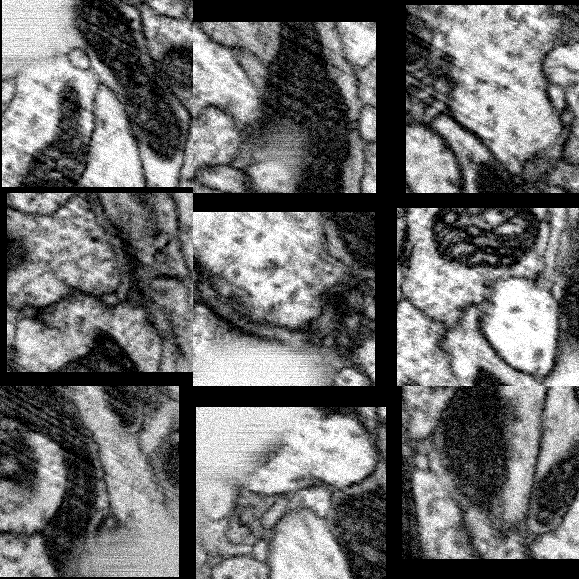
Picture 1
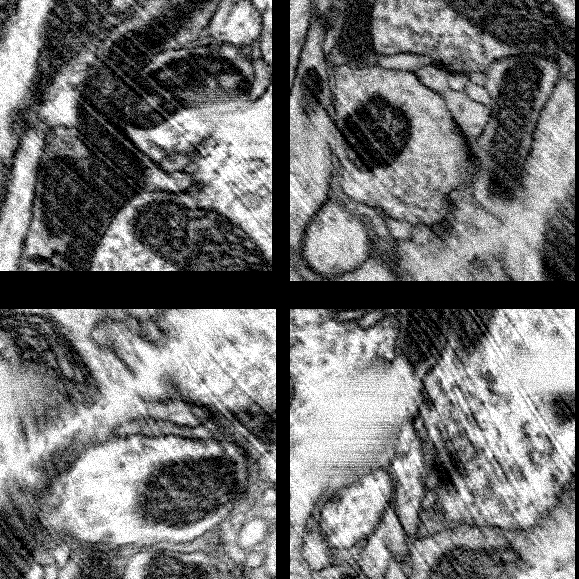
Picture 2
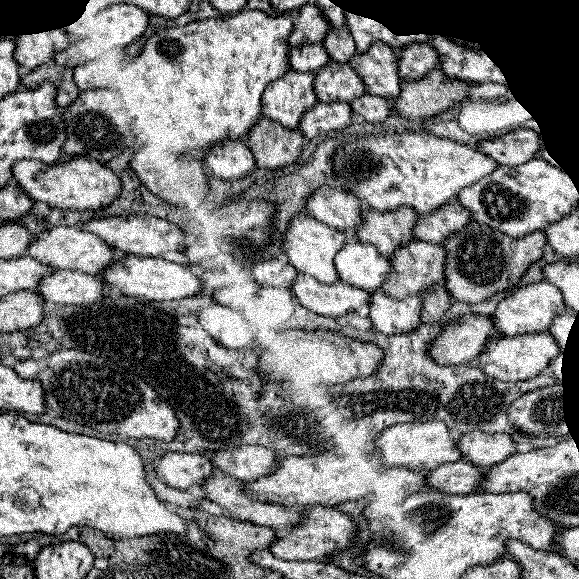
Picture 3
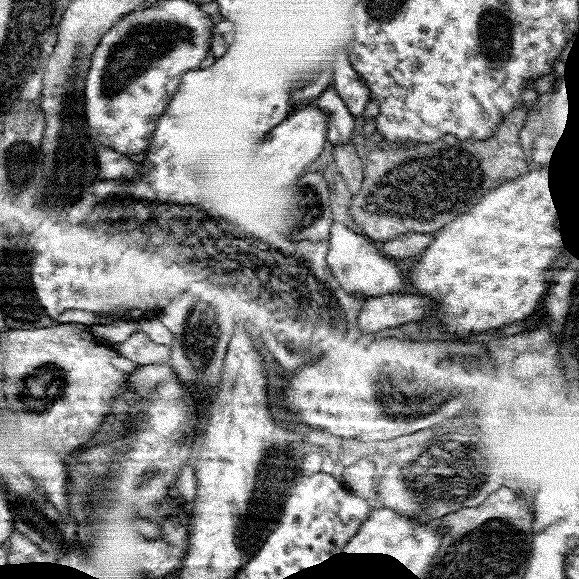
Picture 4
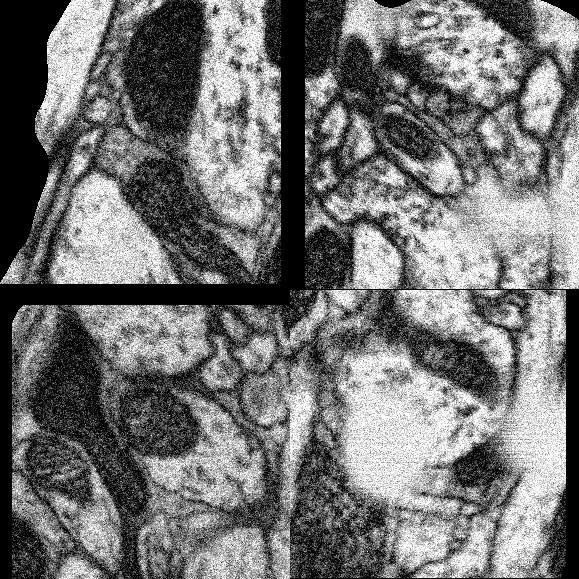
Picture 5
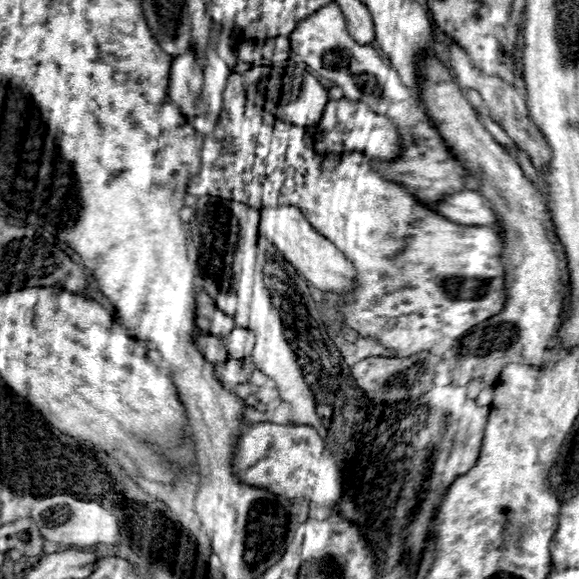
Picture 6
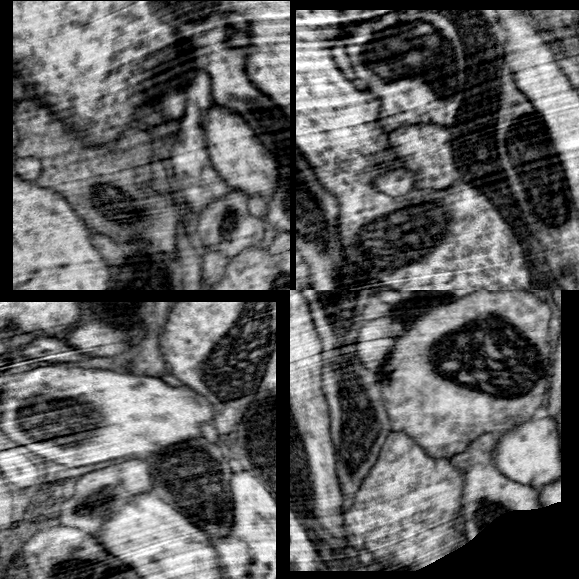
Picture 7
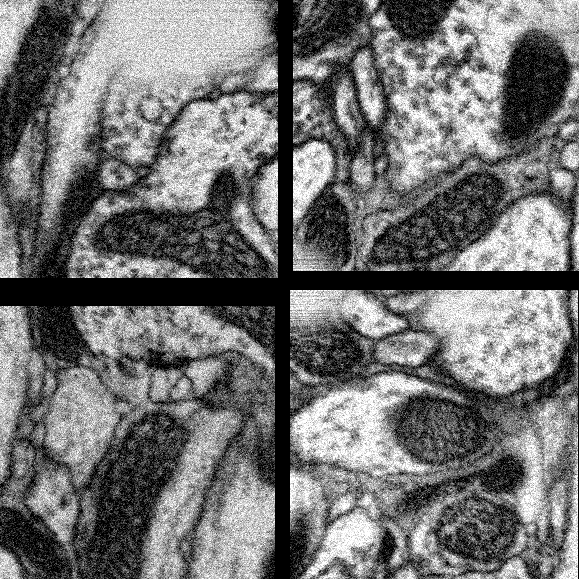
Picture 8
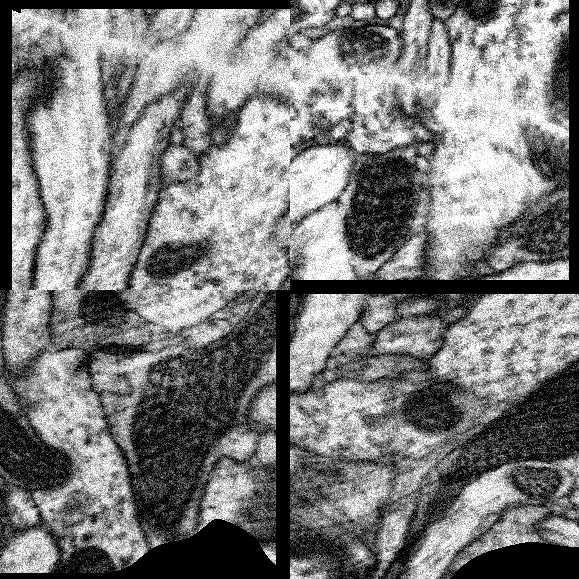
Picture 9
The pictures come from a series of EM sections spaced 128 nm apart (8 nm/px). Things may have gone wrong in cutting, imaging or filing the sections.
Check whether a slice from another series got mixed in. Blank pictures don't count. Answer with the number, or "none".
3

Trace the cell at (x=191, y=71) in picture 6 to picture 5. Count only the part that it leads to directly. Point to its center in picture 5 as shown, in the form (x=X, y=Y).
(x=335, y=121)

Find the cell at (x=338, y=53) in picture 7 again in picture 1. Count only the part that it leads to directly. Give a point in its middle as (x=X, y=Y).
(x=556, y=95)

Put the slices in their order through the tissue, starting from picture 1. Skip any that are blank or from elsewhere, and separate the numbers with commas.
1, 7, 2, 4, 8, 5, 9, 6

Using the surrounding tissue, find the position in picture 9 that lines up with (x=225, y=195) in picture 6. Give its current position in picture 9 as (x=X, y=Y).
(x=384, y=146)

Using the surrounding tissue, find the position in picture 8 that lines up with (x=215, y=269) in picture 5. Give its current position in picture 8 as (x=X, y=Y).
(x=397, y=263)

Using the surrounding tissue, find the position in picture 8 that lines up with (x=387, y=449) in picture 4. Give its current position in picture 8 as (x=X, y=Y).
(x=429, y=486)

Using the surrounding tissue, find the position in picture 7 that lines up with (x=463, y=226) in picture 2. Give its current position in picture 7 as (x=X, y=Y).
(x=405, y=468)

